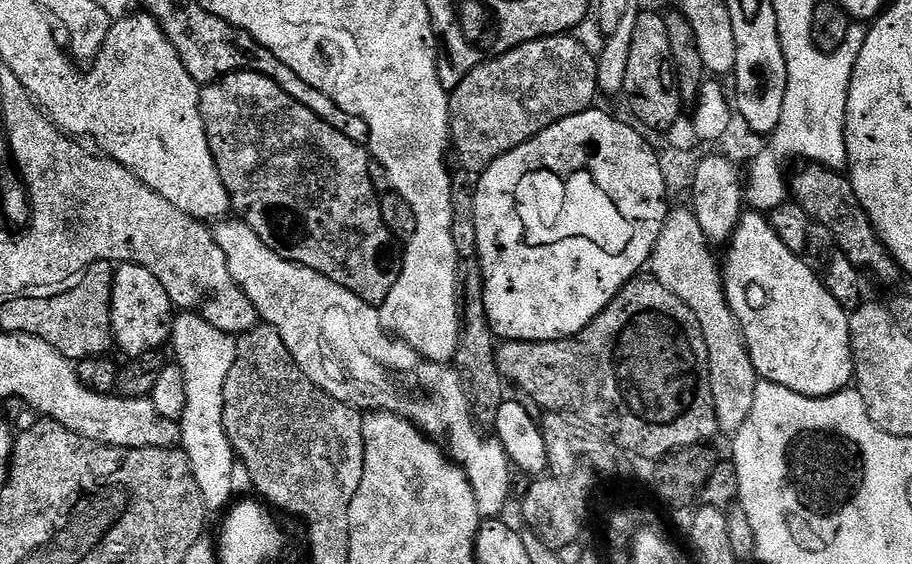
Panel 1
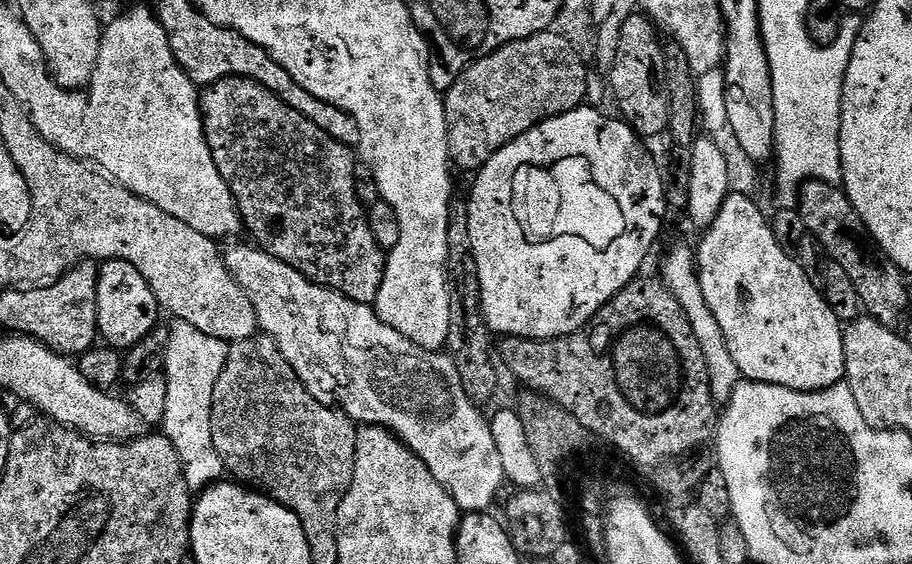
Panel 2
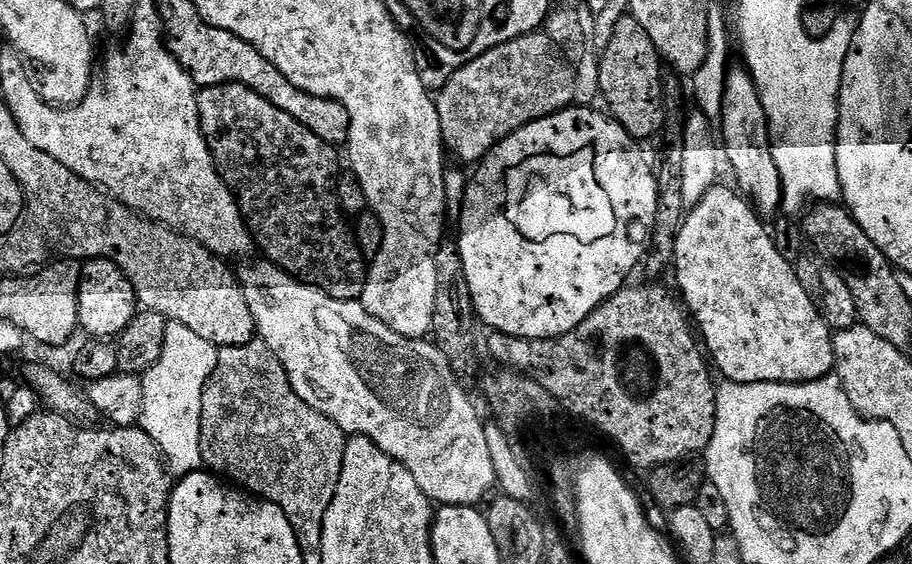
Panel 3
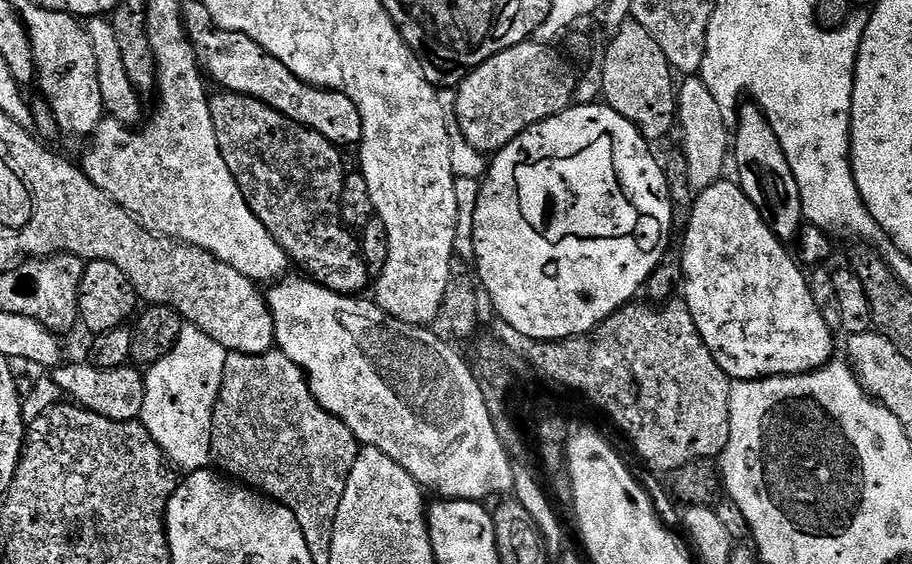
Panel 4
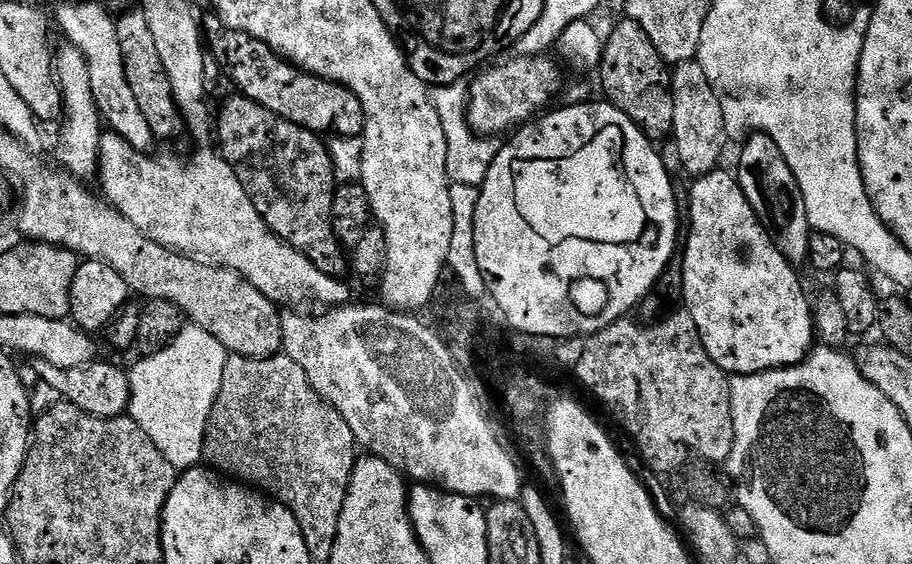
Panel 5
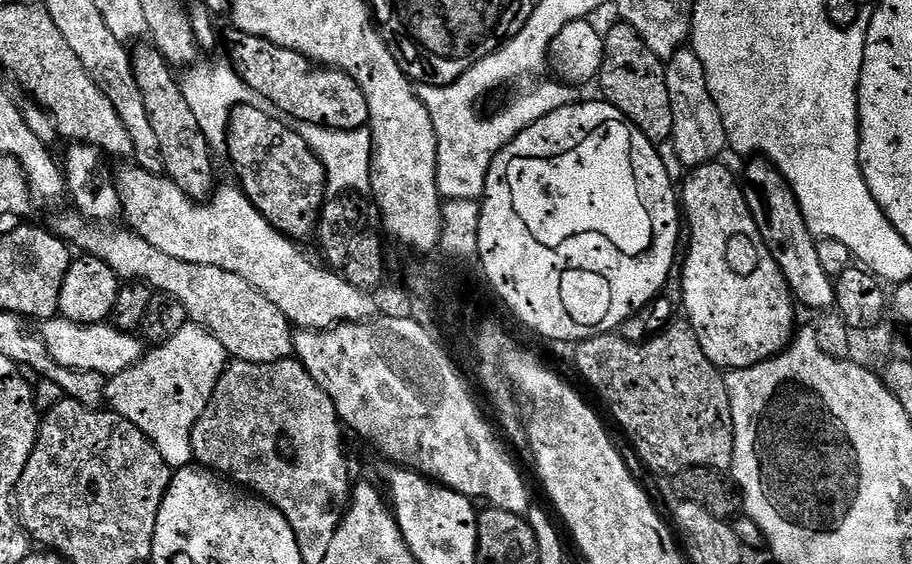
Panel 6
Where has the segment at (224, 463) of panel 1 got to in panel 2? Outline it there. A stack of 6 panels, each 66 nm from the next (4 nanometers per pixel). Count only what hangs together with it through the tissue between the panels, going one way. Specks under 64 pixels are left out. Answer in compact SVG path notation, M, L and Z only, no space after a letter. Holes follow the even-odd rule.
M175 319L170 329L170 344L168 344L164 375L167 380L167 394L162 430L167 439L175 446L179 454L180 463L184 467L184 477L191 491L201 492L207 487L220 482L226 469L213 442L213 394L214 386L221 377L222 370L228 363L229 343L225 340L213 338L202 333L197 327L185 320Z

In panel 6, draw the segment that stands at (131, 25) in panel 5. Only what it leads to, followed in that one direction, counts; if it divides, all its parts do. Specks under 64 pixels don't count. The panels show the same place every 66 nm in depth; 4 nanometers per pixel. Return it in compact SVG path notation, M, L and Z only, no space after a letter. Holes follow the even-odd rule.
M140 42L140 45L136 49L133 47L130 53L133 77L141 92L146 114L154 128L154 134L157 135L158 146L164 158L163 171L190 199L197 202L207 201L217 187L218 181L216 168L212 165L212 148L200 129L201 117L196 115L190 102L186 102L178 78L172 74L173 66L155 43Z

